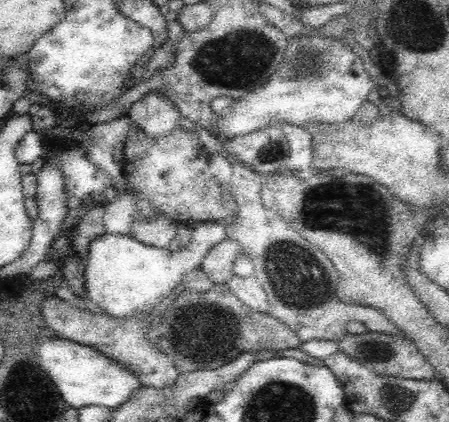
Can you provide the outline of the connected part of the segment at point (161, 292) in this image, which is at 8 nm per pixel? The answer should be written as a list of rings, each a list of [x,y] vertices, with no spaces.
[[[222,220],[198,222],[192,230],[192,237],[188,246],[185,248],[170,251],[170,248],[155,248],[148,246],[133,238],[130,234],[106,233],[98,236],[92,241],[89,248],[89,254],[85,260],[85,296],[97,304],[106,315],[116,318],[128,318],[138,314],[147,314],[153,310],[159,310],[164,303],[171,298],[171,292],[180,285],[184,278],[204,261],[206,254],[210,252],[216,244],[227,239],[226,228],[228,223]]]

